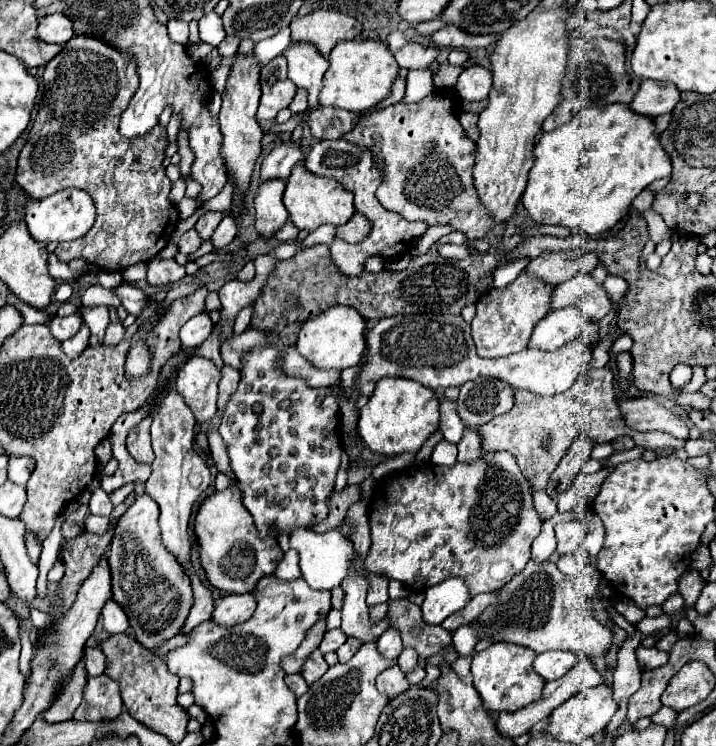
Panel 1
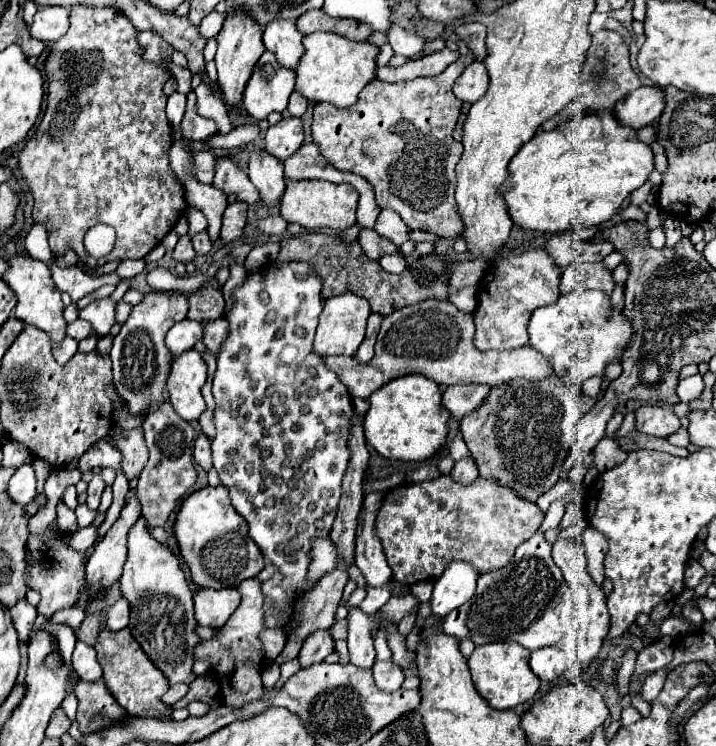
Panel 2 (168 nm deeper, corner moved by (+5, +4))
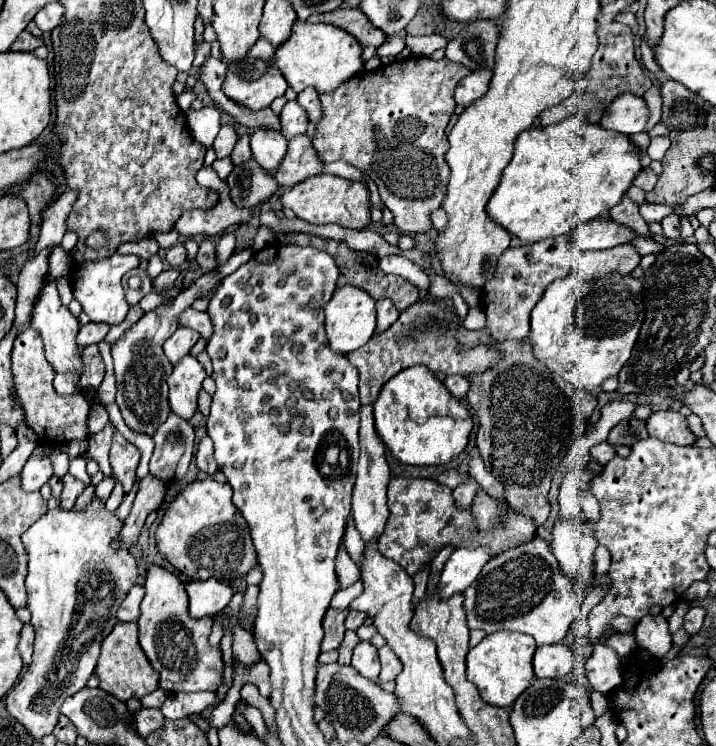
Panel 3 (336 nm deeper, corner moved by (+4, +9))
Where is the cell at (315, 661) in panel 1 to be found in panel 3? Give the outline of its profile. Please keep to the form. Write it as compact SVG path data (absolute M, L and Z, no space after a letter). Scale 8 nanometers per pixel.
M328 609L326 617L324 617L324 641L322 641L322 651L332 651L332 649L338 649L338 645L342 643L344 639L344 633L346 633L346 627L344 627L344 621L346 621L346 615L348 615L348 609Z

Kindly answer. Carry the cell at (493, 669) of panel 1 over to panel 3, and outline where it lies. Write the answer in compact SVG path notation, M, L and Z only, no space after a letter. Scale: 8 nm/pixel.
M496 631L486 635L476 647L472 647L466 655L468 679L478 687L480 697L496 707L510 707L514 699L532 681L532 655L536 651L536 643L530 635L514 633L514 631Z

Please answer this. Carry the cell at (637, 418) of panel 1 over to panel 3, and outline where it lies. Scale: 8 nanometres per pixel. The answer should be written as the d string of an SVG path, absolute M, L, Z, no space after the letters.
M656 411L648 419L648 433L660 441L692 447L696 443L694 433L688 429L686 417L676 411Z

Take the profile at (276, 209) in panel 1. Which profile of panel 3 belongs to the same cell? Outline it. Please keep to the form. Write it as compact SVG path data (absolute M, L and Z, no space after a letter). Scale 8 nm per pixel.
M258 127L250 137L252 155L268 173L274 173L286 155L286 139L280 131Z

